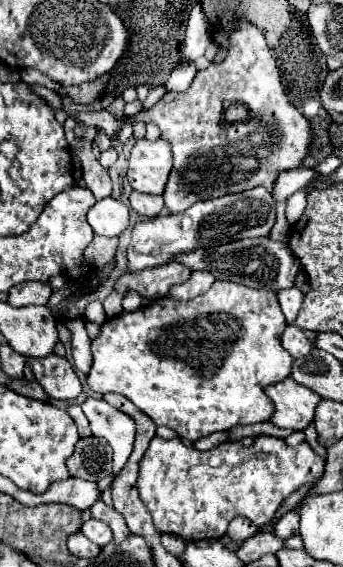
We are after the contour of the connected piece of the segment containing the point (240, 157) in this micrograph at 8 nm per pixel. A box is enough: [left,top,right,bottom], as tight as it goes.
[76,22,312,214]

